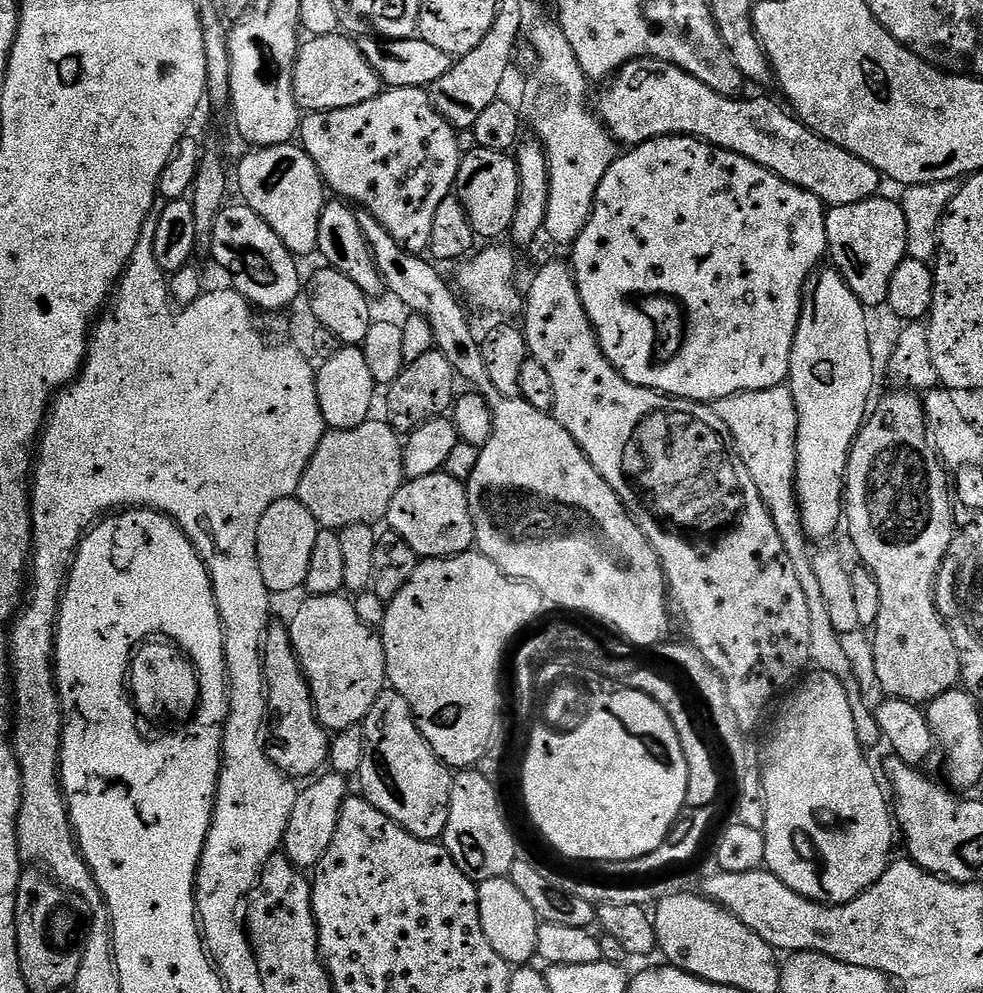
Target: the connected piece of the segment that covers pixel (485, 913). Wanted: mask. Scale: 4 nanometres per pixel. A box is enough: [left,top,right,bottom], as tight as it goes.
[476,876,542,965]

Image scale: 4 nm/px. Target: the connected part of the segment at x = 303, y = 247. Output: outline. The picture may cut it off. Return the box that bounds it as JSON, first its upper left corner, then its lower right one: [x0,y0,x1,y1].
[236,143,326,258]

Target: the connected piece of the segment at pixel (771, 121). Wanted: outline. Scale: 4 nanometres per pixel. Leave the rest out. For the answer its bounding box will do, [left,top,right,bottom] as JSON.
[598,56,881,208]

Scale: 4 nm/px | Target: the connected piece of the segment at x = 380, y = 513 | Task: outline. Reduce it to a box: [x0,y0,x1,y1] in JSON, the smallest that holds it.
[298,418,406,530]

